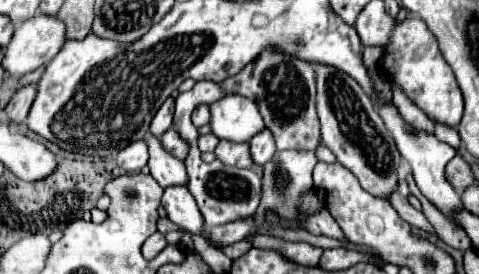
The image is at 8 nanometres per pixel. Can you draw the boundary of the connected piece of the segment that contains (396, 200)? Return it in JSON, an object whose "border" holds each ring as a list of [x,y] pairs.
{"border":[[[394,190],[394,194],[388,198],[388,202],[398,210],[398,214],[412,226],[416,228],[422,228],[422,230],[428,230],[428,232],[434,232],[434,228],[430,226],[430,222],[424,218],[424,214],[420,210],[416,210],[404,196],[400,196],[398,190]]]}

